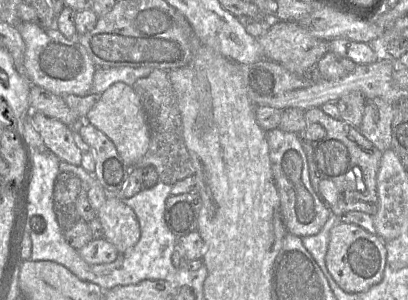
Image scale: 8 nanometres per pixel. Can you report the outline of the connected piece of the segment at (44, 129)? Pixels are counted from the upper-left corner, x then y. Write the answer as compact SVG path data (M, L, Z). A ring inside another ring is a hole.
M33 110L32 119L49 151L53 152L61 161L81 165L81 151L75 144L71 126L41 112L33 112Z

